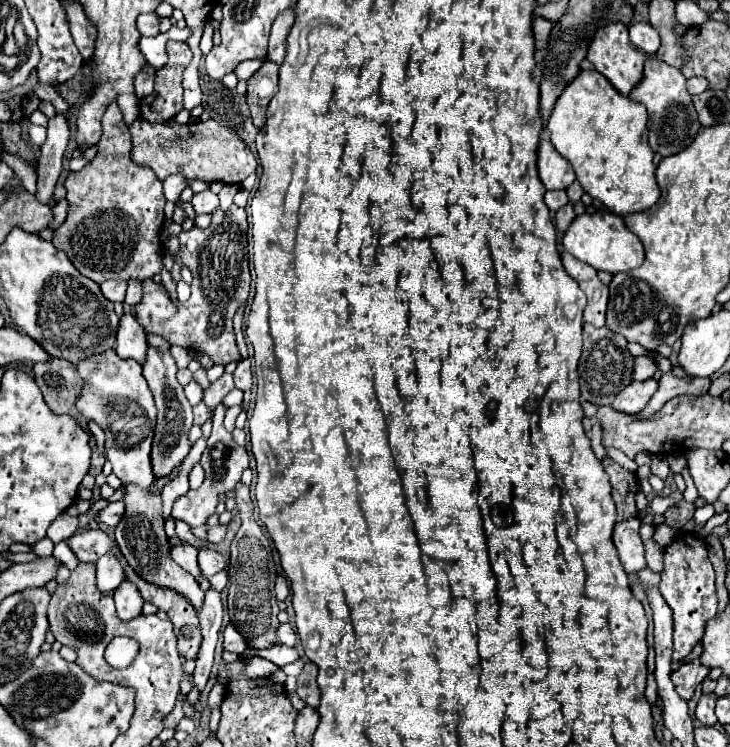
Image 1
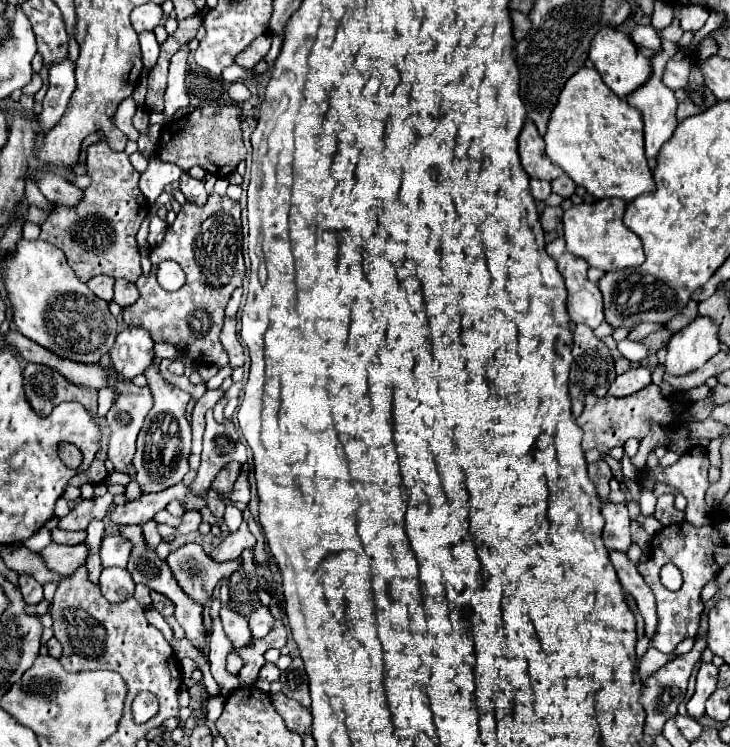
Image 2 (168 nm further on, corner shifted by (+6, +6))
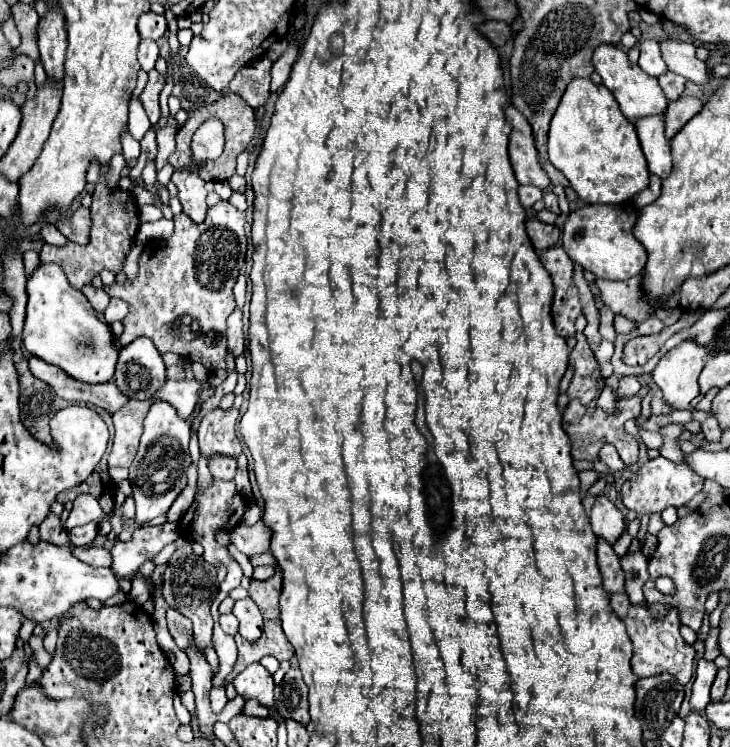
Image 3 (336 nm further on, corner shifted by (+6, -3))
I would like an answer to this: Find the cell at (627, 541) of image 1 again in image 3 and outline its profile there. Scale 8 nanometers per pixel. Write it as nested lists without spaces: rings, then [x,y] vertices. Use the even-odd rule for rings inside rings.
[[[604,494],[596,498],[596,504],[590,512],[590,522],[594,534],[598,538],[604,538],[610,546],[614,546],[614,542],[620,538],[620,534],[626,528],[626,520],[622,512]]]

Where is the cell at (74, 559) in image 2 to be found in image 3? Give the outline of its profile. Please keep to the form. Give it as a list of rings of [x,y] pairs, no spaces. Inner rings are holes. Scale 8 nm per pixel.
[[[74,546],[74,548],[72,548],[72,554],[74,554],[78,560],[86,562],[88,566],[92,566],[92,568],[110,566],[110,562],[112,562],[112,556],[110,556],[110,552],[108,552],[106,548],[96,548],[96,546],[80,548],[80,546]]]

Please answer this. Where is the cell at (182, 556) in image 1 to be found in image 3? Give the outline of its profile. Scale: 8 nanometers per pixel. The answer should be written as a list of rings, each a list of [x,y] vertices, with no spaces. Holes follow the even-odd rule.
[[[178,538],[176,544],[178,544],[178,550],[170,558],[168,568],[164,572],[162,594],[164,594],[166,602],[170,604],[170,608],[178,610],[180,614],[184,614],[186,618],[192,620],[192,624],[194,624],[194,640],[196,640],[198,648],[204,650],[212,642],[212,624],[214,622],[212,622],[212,616],[210,616],[210,604],[216,598],[216,590],[218,590],[216,568],[212,564],[208,564],[202,556],[192,552],[190,540]]]

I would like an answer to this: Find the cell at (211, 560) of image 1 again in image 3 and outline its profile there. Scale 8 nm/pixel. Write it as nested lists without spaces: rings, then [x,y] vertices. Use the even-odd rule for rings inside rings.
[[[256,522],[254,526],[242,526],[238,524],[230,532],[230,542],[246,556],[262,554],[270,548],[270,536],[272,532],[264,526],[264,522]]]

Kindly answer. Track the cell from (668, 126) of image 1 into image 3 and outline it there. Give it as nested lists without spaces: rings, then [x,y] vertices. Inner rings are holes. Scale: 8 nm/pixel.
[[[664,114],[638,118],[634,126],[648,160],[648,170],[660,178],[666,178],[672,170],[672,148],[664,134]]]

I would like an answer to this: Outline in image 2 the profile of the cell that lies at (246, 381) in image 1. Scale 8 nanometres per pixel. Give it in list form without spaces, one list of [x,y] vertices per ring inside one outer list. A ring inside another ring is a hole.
[[[230,317],[224,319],[220,341],[222,341],[222,345],[230,357],[230,365],[232,367],[244,365],[244,347],[236,335],[236,319],[230,319]]]

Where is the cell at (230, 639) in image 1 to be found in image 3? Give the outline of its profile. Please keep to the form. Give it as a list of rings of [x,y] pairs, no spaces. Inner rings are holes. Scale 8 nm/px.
[[[234,614],[220,616],[220,624],[222,624],[222,630],[226,634],[238,634],[238,618]]]

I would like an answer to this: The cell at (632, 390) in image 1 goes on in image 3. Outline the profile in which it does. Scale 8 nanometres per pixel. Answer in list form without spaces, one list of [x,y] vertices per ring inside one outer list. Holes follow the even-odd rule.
[[[624,376],[624,378],[620,378],[620,382],[618,382],[616,396],[618,396],[618,398],[632,398],[632,396],[638,394],[640,386],[642,386],[642,384],[640,384],[640,380],[638,380],[636,376]]]

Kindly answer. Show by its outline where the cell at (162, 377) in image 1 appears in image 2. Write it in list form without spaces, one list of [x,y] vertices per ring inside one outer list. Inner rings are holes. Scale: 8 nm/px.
[[[154,365],[146,371],[146,379],[154,395],[154,407],[146,415],[144,427],[138,433],[138,449],[132,459],[132,465],[136,469],[134,479],[138,481],[142,493],[158,493],[172,485],[178,485],[190,469],[188,457],[190,457],[192,437],[190,437],[190,425],[186,421],[186,405],[190,401],[190,395],[166,383]]]

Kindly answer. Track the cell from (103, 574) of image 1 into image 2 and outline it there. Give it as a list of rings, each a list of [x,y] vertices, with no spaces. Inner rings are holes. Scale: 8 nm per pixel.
[[[106,535],[100,545],[102,567],[126,567],[132,543],[122,535]]]

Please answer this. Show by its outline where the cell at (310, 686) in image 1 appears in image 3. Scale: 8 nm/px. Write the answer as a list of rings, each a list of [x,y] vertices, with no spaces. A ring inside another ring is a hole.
[[[300,670],[286,672],[284,680],[274,688],[274,704],[282,716],[294,718],[304,726],[310,722],[308,688],[302,680]]]

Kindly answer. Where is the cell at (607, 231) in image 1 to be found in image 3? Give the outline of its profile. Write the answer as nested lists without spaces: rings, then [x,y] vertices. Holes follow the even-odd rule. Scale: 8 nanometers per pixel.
[[[594,204],[594,206],[578,208],[564,222],[562,246],[574,262],[578,262],[584,270],[592,272],[596,278],[628,280],[632,276],[638,276],[646,266],[646,248],[632,234],[636,218],[638,218],[638,210],[634,208],[634,204],[616,204],[616,206],[612,206],[612,204]]]

